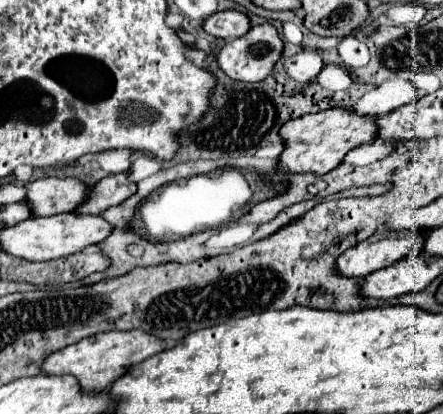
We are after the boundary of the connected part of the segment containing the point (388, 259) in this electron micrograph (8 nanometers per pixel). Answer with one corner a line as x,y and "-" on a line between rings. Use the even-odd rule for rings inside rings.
376,231
372,237
340,255
338,271
346,277
366,277
410,253
418,255
424,249
424,241
424,235
412,231

